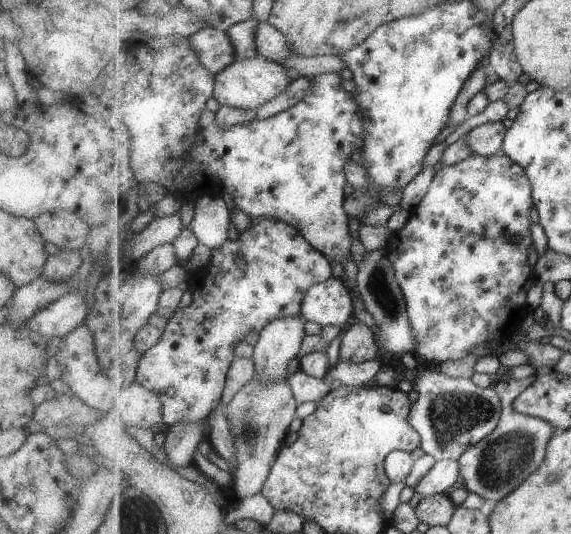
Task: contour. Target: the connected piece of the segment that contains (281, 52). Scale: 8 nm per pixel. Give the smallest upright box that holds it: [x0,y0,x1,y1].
[255,21,294,62]

